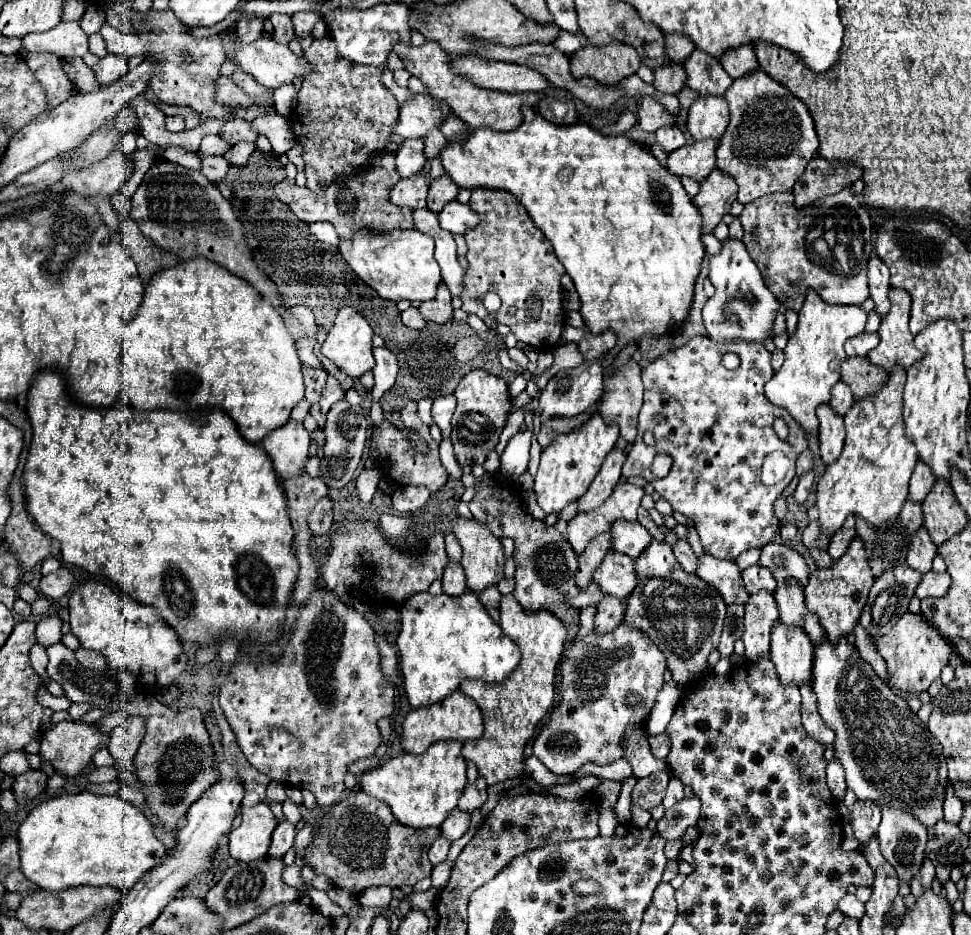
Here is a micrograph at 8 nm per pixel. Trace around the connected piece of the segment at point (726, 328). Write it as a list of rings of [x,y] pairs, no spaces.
[[[734,238],[722,240],[720,252],[710,256],[708,278],[716,288],[716,294],[706,302],[702,312],[708,336],[720,342],[728,342],[736,338],[750,340],[750,342],[764,342],[768,336],[772,336],[770,330],[780,302],[764,286],[762,274],[756,262],[750,258],[742,240],[734,240]]]

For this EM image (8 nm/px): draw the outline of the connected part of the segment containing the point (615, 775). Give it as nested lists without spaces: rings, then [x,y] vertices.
[[[624,758],[605,766],[587,763],[581,768],[578,768],[578,770],[572,774],[572,778],[574,778],[574,782],[576,782],[578,778],[584,778],[584,776],[588,775],[594,775],[602,780],[608,779],[623,782],[632,775],[632,768]]]

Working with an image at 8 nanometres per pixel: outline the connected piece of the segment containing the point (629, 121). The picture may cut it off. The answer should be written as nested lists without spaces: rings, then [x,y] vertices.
[[[625,111],[619,118],[619,121],[613,125],[603,127],[600,131],[604,134],[621,134],[637,124],[636,115],[630,111]]]

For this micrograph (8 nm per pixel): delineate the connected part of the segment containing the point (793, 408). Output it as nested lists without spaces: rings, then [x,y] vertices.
[[[808,290],[798,312],[796,332],[788,338],[784,348],[784,364],[766,384],[768,400],[786,408],[806,432],[818,432],[816,408],[830,400],[830,390],[840,380],[840,364],[846,358],[844,342],[864,330],[866,316],[868,314],[862,306],[830,306],[816,290]]]

